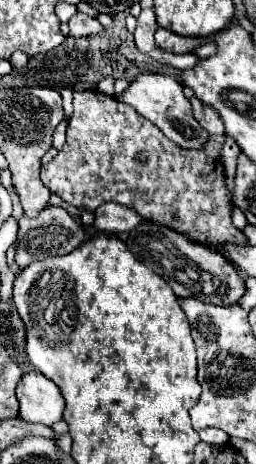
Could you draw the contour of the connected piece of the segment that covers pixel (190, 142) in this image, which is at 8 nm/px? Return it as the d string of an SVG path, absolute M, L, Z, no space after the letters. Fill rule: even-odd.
M144 73L138 79L134 79L130 83L130 87L124 91L124 95L118 97L120 101L124 99L124 103L132 105L138 113L142 113L142 117L150 119L152 123L156 123L156 127L176 145L182 145L184 149L202 149L208 141L208 131L196 121L196 117L192 115L192 105L190 99L182 93L182 85L170 77L170 75L158 75L158 73Z

